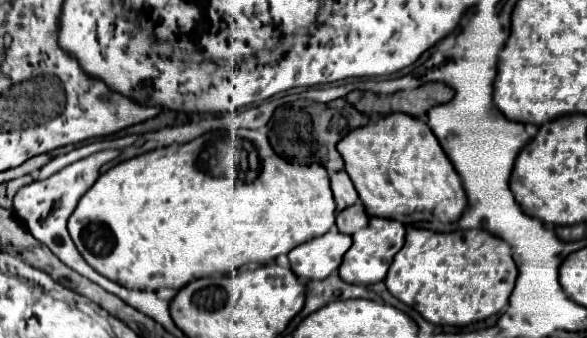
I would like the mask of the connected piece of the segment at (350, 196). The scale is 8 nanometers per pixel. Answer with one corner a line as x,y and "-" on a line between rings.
345,170
331,174
331,190
333,190
335,202
337,202
337,210
345,210
347,206
353,206
359,202
357,190

